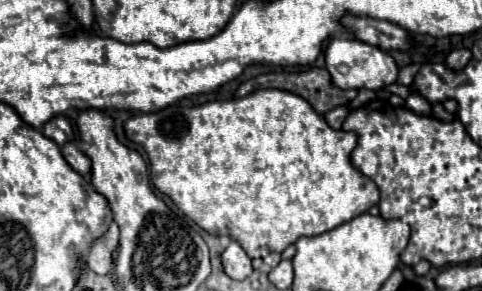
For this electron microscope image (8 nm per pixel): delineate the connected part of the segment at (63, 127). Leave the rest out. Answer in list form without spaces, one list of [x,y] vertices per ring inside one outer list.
[[[62,115],[50,119],[50,123],[46,123],[46,125],[42,127],[42,133],[44,133],[48,139],[56,141],[60,147],[62,147],[66,141],[72,141],[72,139],[74,139],[72,125],[70,125],[70,121],[68,121],[66,117],[62,117]]]

